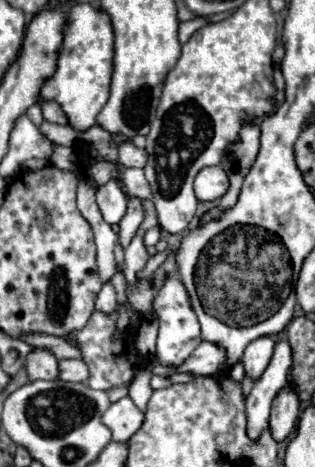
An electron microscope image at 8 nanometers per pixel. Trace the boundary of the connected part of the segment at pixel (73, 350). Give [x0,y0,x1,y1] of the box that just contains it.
[22,336,82,360]

